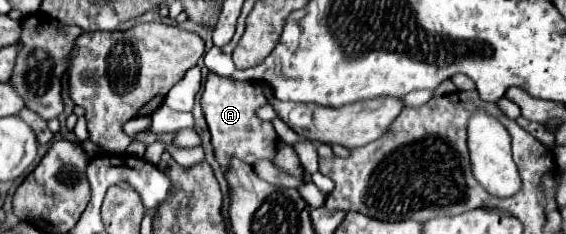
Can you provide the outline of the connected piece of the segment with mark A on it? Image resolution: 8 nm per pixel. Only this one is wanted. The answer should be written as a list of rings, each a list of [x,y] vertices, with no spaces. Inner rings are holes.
[[[209,72],[203,94],[201,94],[201,108],[205,112],[205,118],[207,118],[207,124],[211,130],[215,158],[223,170],[229,168],[229,160],[233,156],[237,156],[239,160],[243,160],[251,166],[257,160],[273,158],[273,144],[277,138],[273,124],[259,120],[255,114],[255,110],[265,104],[267,104],[267,98],[263,94],[261,84],[241,82],[241,80],[233,80],[233,78],[225,78],[215,72]]]

